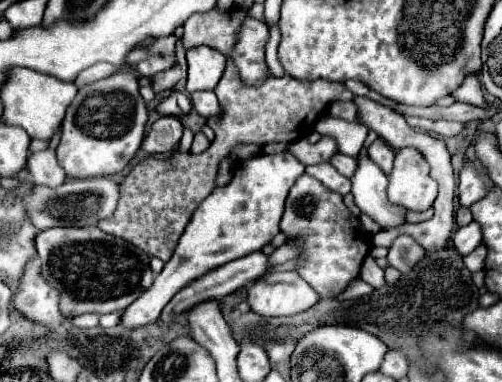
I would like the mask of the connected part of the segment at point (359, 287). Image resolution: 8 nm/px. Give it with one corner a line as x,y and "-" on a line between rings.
355,278
339,296
337,296
337,300
351,300
351,298
359,298
359,296
365,296
365,294
371,294
373,292
373,288
367,284
367,282
363,282
361,278

